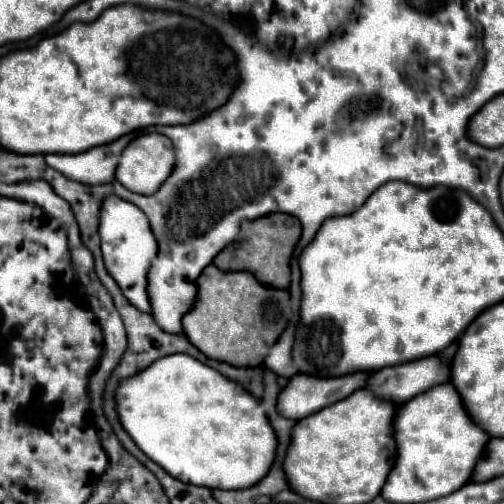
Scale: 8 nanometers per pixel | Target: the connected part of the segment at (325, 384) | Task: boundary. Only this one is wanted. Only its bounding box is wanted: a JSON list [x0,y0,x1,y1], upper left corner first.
[278,373,370,419]

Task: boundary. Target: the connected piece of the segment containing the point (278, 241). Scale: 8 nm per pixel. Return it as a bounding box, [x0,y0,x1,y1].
[214,213,302,289]

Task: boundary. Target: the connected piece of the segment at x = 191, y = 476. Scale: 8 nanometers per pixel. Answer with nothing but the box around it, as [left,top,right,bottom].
[116,355,278,489]

